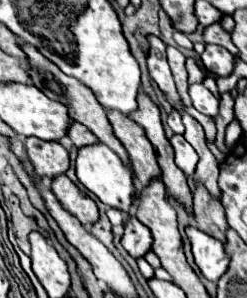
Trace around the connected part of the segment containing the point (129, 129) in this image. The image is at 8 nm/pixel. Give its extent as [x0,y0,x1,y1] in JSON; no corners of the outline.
[107,110,161,186]

